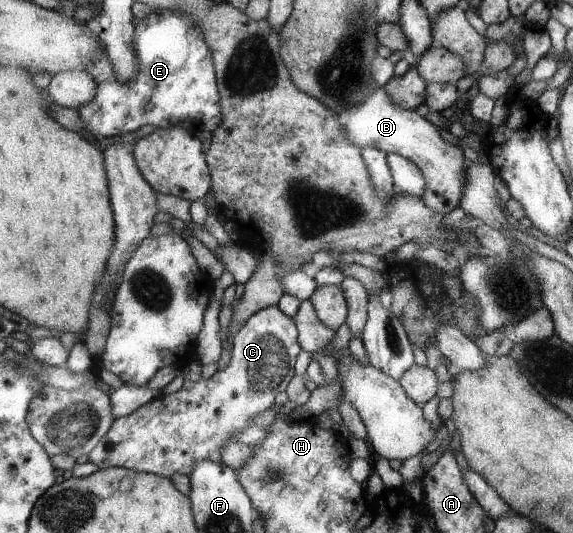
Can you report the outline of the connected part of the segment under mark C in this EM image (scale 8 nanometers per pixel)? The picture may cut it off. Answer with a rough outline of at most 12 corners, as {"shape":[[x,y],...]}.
{"shape":[[252,314],[231,359],[113,421],[97,468],[189,476],[273,406],[300,328]]}

